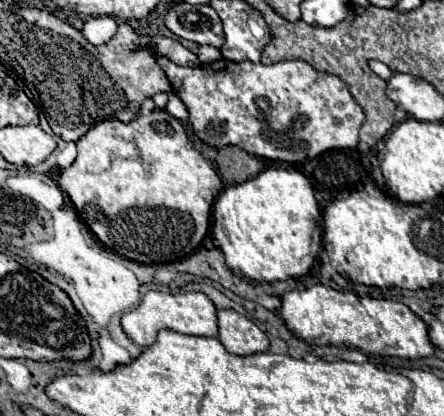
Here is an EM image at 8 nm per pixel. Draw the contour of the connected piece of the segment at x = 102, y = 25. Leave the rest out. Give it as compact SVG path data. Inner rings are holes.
M112 17L88 19L82 27L82 33L84 33L86 41L90 41L92 45L102 45L116 35L116 21Z

